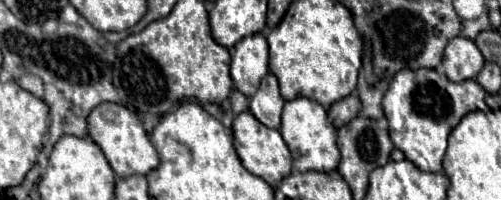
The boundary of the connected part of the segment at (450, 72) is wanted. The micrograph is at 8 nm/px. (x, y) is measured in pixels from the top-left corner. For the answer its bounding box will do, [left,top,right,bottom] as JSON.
[441,38,485,82]

